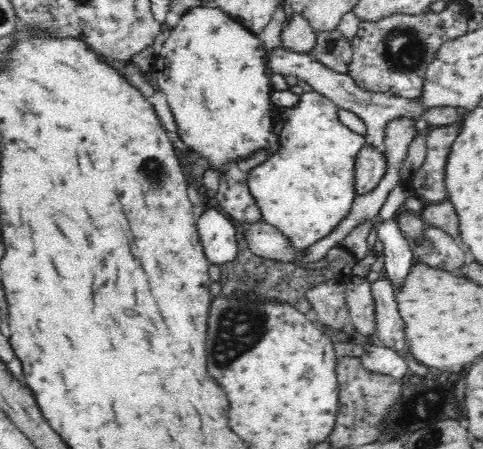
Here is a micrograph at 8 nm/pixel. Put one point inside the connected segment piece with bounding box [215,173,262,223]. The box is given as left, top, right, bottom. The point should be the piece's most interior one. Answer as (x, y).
(239, 206)

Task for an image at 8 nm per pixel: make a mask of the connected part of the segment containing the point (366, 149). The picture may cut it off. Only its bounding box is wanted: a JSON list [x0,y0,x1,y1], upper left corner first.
[355,142,388,195]

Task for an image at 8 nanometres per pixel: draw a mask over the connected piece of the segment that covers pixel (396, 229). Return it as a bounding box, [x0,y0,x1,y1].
[377,217,416,286]

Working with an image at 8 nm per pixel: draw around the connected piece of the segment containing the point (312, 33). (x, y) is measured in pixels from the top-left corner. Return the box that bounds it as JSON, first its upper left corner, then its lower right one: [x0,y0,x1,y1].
[281,13,318,55]

